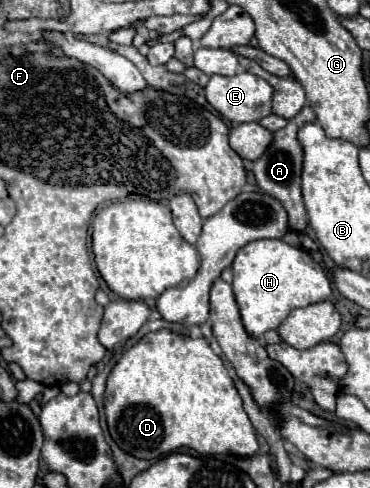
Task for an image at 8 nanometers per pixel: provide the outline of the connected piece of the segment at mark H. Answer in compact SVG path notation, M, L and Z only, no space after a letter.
M254 240L254 242L246 244L244 248L238 250L234 264L232 264L232 270L234 270L234 282L232 282L234 298L236 298L238 308L240 308L242 324L252 338L260 338L264 332L276 330L280 326L280 322L288 316L290 310L322 302L326 298L330 298L330 294L332 294L332 284L330 284L328 276L310 258L310 254L302 248L294 248L294 246L286 244L282 240Z

